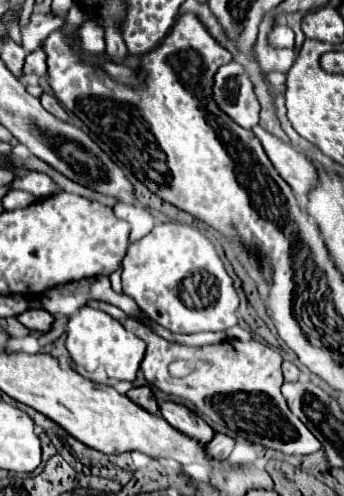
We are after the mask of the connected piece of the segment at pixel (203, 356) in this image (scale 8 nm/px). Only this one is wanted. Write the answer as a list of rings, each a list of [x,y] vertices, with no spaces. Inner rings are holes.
[[[134,319],[124,321],[124,327],[148,345],[142,361],[142,373],[148,385],[192,403],[192,409],[214,427],[230,429],[252,443],[288,455],[306,455],[322,449],[312,431],[288,409],[286,399],[280,393],[284,379],[280,371],[282,357],[276,349],[258,341],[244,343],[238,339],[226,339],[206,347],[188,347],[162,339],[150,327]],[[168,369],[192,371],[186,377],[172,377]]]

